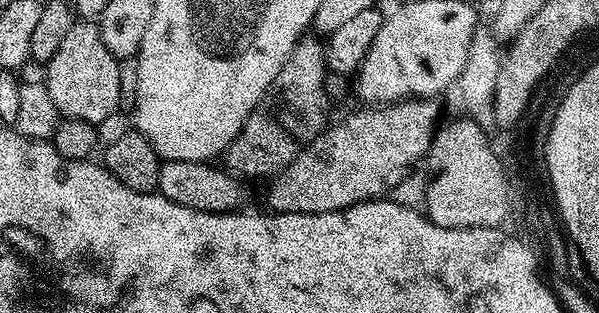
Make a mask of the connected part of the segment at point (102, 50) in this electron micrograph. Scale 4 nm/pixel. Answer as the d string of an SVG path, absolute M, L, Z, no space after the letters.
M74 20L71 31L67 31L63 43L59 43L59 51L51 55L44 69L43 83L47 91L51 91L51 99L55 99L55 107L62 118L74 117L100 126L101 121L107 120L117 108L122 108L119 91L121 66L118 58L107 51L100 28L92 20Z

